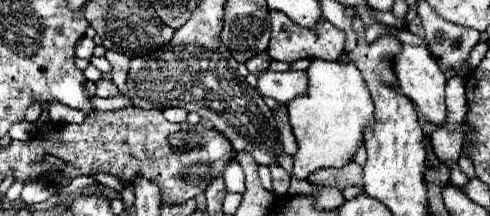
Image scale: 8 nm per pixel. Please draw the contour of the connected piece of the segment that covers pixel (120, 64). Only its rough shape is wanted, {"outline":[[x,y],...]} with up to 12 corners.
{"outline":[[106,52],[112,64],[112,82],[120,94],[126,94],[126,76],[130,58],[114,52]]}

